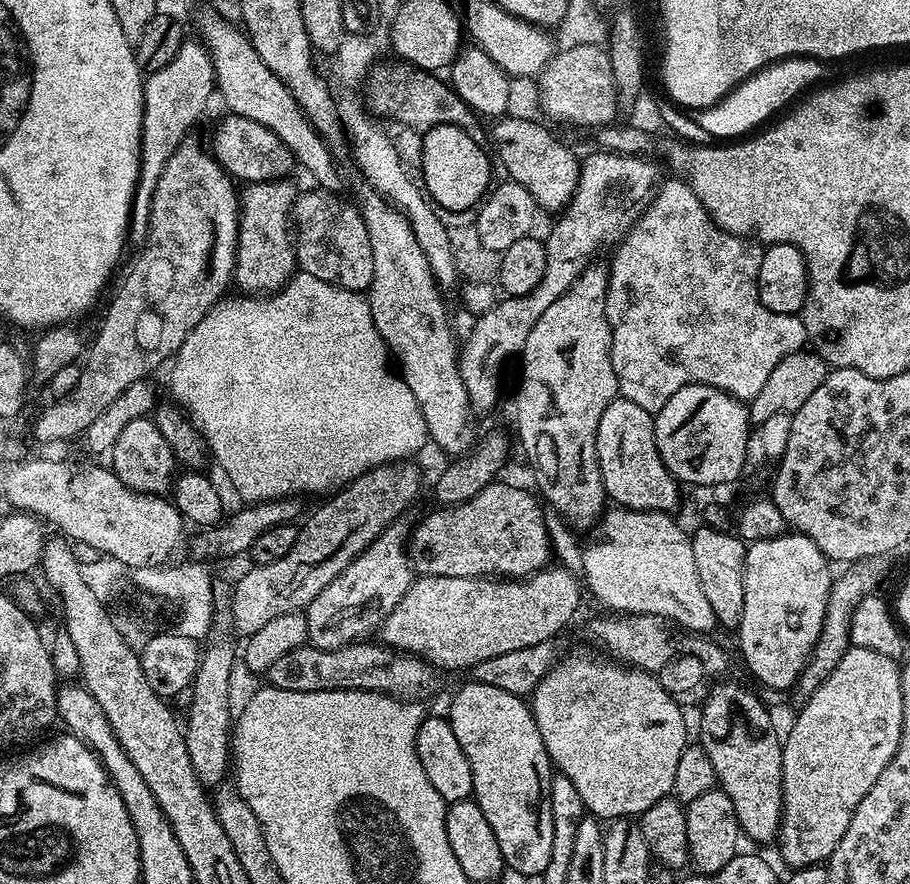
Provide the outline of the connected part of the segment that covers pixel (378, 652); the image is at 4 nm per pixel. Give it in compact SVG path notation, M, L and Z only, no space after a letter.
M357 642L347 648L314 648L304 643L300 648L282 654L266 673L267 683L282 690L317 692L353 688L363 692L384 692L402 700L423 701L436 688L437 669L427 664L420 656L408 652L397 652L383 642Z

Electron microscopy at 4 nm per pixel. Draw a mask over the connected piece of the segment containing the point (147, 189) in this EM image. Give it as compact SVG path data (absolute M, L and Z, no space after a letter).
M196 38L185 39L183 46L178 50L178 54L174 54L174 58L170 58L170 62L167 66L162 66L162 70L157 72L147 73L144 81L144 113L142 114L142 138L140 139L140 177L136 183L136 193L132 198L132 214L130 217L130 232L133 237L143 238L148 233L148 219L150 218L150 202L154 198L154 186L158 186L158 178L162 178L162 169L166 166L166 162L170 160L170 154L174 154L174 150L183 142L183 140L189 139L192 127L200 120L200 115L208 108L208 99L214 96L214 89L216 86L216 71L212 65L212 59L208 53L207 48L204 47L203 43Z

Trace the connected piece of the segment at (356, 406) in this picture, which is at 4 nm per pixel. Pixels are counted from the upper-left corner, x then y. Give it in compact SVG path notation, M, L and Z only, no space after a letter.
M297 271L292 279L278 292L257 298L252 294L235 294L222 298L186 334L186 342L176 351L171 361L172 396L171 399L186 413L195 428L200 431L213 461L220 463L222 471L228 475L230 483L236 487L238 495L244 502L267 502L285 498L303 497L303 492L331 493L339 490L354 478L358 478L370 468L380 464L395 464L401 460L415 457L415 452L423 444L429 443L426 422L422 418L422 410L418 406L418 398L410 394L410 386L395 371L388 369L390 353L380 337L380 331L372 321L372 311L364 292L351 292L330 282L322 282L314 278L314 274Z

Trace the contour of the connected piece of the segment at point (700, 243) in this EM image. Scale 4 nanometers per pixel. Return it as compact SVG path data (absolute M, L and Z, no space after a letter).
M683 178L671 179L665 179L657 188L656 195L648 203L648 209L637 218L636 225L628 231L624 239L615 245L616 257L610 260L608 289L606 290L606 318L610 322L612 331L612 365L614 374L618 378L619 395L642 406L642 410L653 414L660 412L662 406L670 402L670 398L674 398L674 394L678 394L678 390L682 390L682 386L687 384L708 384L711 388L730 393L735 400L750 402L760 393L762 386L766 386L766 378L770 378L774 366L778 366L782 358L801 351L809 343L806 326L799 315L774 314L774 310L766 310L766 306L762 306L756 279L764 248L757 241L748 239L747 236L735 236L722 230L712 221L710 214L702 206L702 202L698 202L688 181Z

